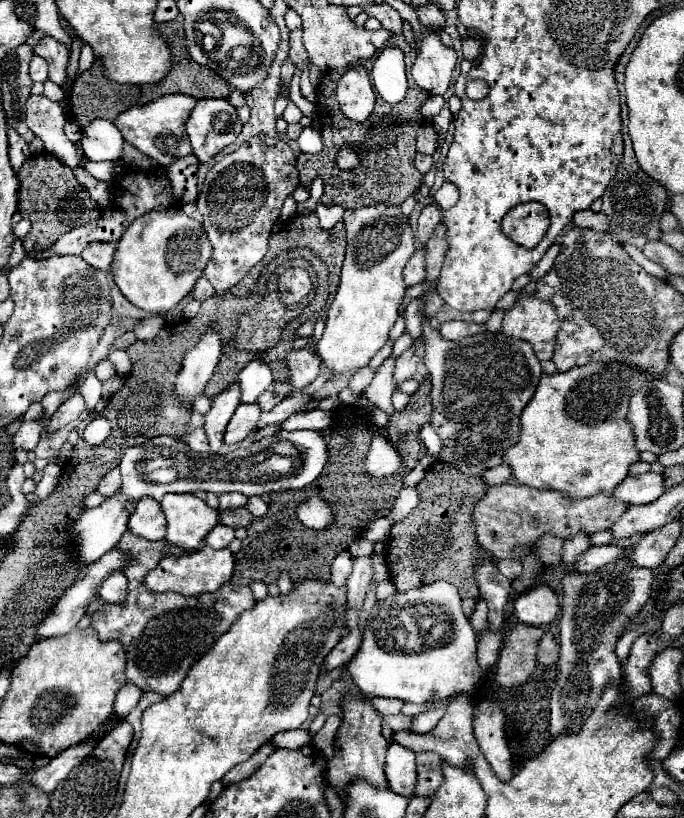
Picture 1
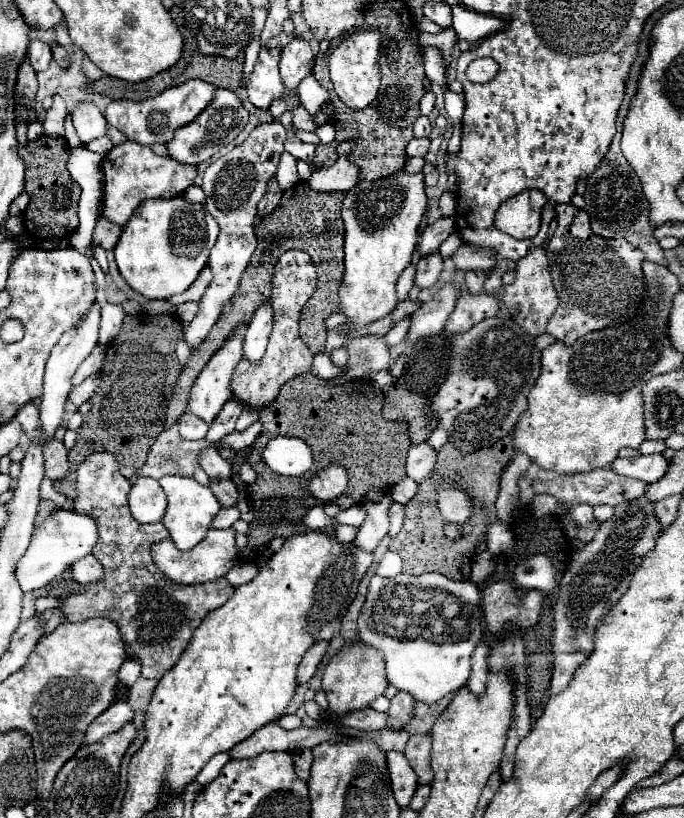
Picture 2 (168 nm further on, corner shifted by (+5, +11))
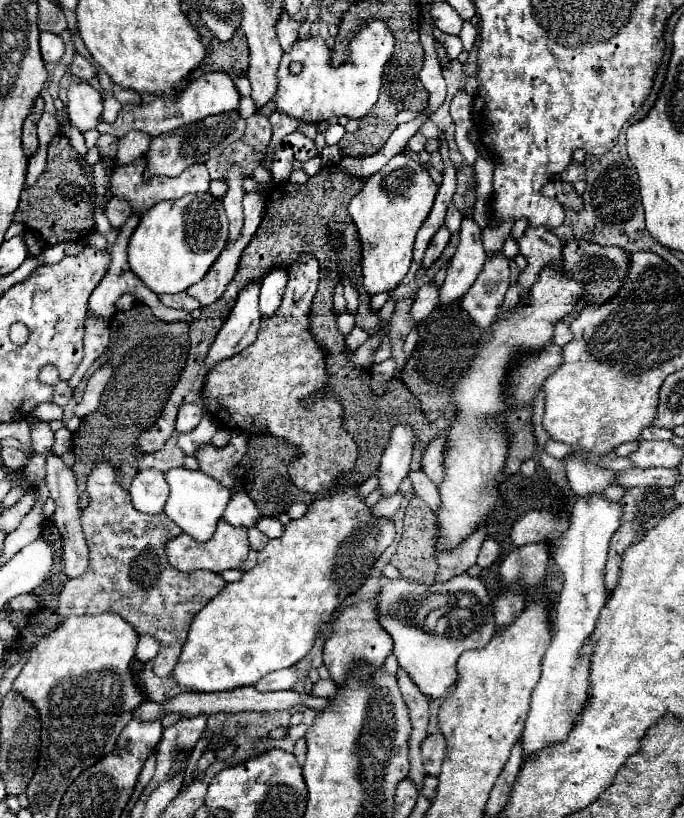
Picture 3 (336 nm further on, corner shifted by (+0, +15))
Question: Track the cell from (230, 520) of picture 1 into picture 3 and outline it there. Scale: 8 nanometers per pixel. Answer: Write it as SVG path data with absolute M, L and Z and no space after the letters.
M234 429L232 439L226 447L218 449L218 447L206 443L206 445L200 445L200 449L196 449L194 457L198 459L198 465L204 473L208 473L210 477L216 477L218 481L224 481L224 485L232 487L230 471L246 455L246 445L248 445L248 435L242 435L240 431Z

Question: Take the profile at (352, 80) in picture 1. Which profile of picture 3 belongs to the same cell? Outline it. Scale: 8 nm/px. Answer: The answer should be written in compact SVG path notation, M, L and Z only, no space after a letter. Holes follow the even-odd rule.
M370 21L366 27L350 43L350 61L342 63L340 67L332 67L332 53L330 47L322 37L308 37L298 39L290 53L286 53L280 61L278 69L278 91L276 91L276 105L280 113L286 113L304 123L320 123L330 117L348 117L360 119L364 117L378 99L380 83L384 65L392 57L394 49L394 35L382 21ZM292 61L302 63L302 73L292 75L288 65Z

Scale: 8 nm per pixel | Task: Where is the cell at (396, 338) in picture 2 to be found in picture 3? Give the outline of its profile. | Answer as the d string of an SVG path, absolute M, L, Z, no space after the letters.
M434 281L424 283L424 285L418 289L416 299L414 299L414 303L412 303L412 311L410 311L412 321L420 323L424 317L428 317L428 313L438 305L438 295L440 295L440 289L434 285Z

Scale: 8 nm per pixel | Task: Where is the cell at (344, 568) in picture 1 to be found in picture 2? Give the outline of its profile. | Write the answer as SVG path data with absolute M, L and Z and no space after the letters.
M339 525L339 527L335 529L335 533L337 533L337 541L339 541L341 545L347 545L347 543L351 543L351 541L355 539L357 527L347 527L347 525Z

